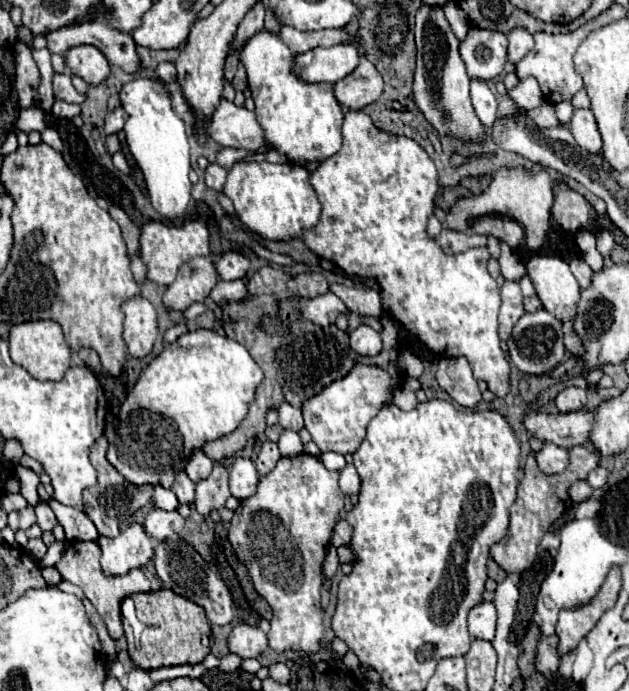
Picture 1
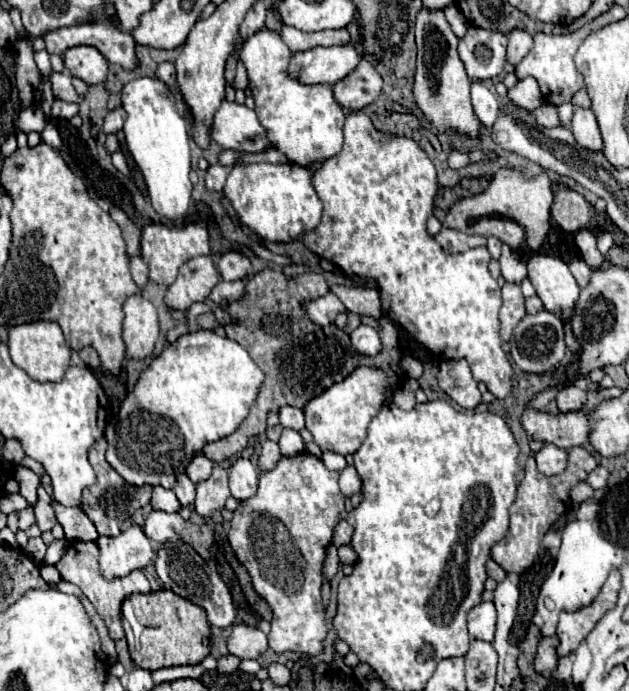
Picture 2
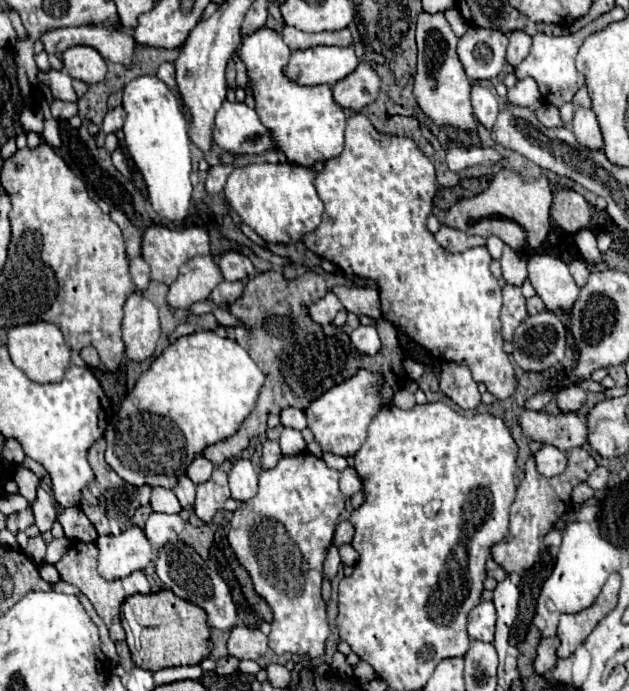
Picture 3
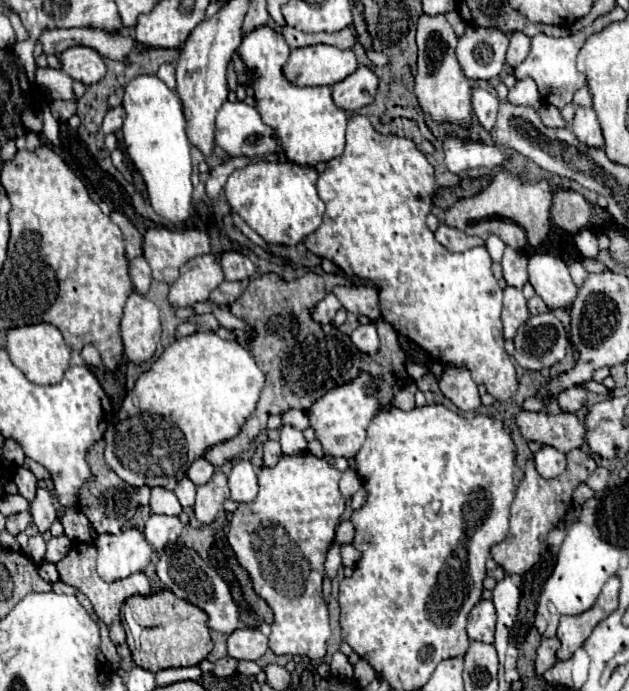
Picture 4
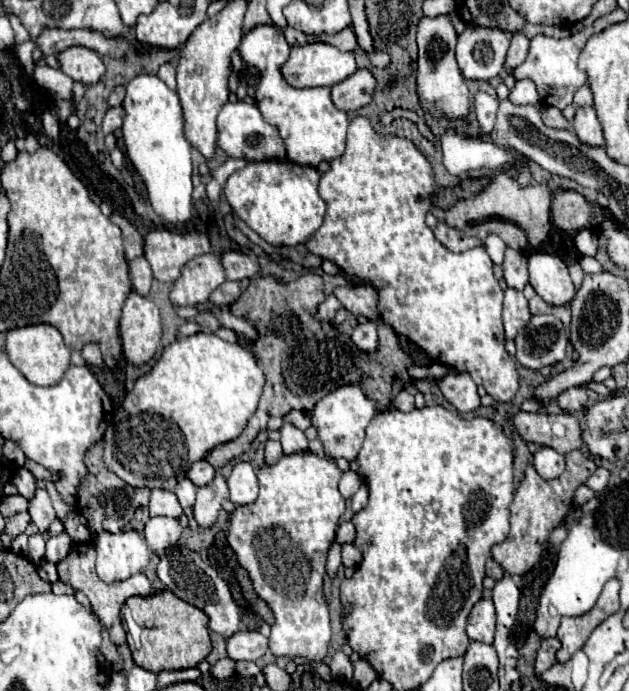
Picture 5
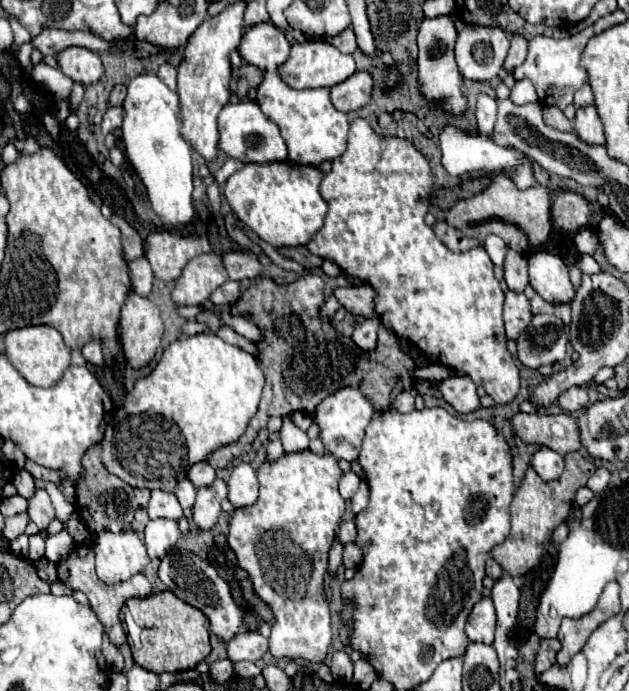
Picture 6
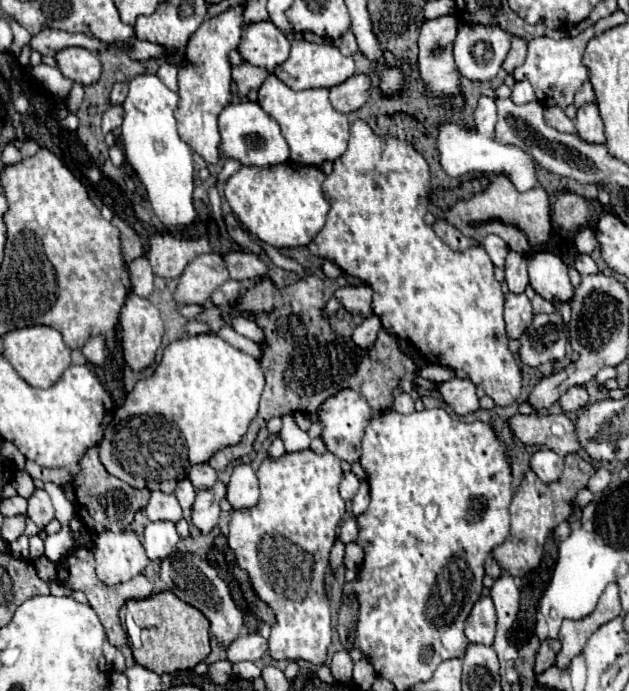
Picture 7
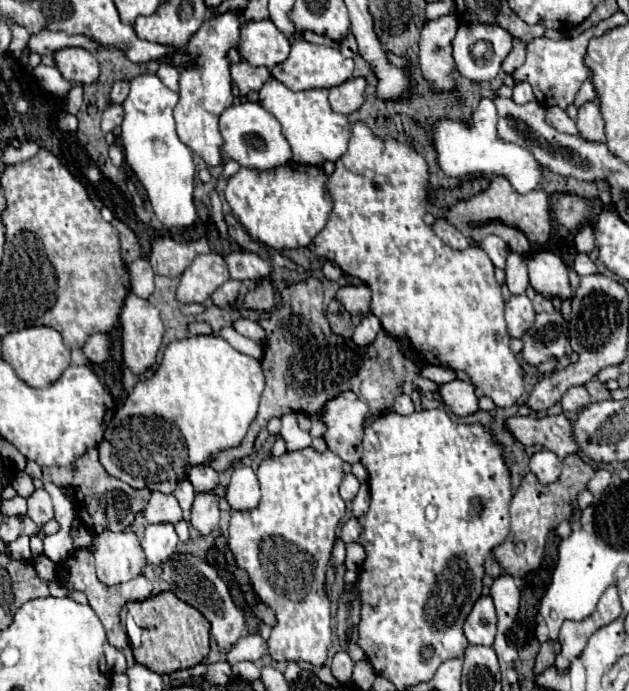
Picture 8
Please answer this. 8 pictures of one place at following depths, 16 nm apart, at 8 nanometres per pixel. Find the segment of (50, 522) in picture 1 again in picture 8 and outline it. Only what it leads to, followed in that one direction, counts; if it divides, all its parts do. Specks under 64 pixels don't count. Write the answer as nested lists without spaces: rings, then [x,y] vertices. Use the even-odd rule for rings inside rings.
[[[36,490],[28,498],[28,516],[36,522],[38,528],[42,528],[46,522],[50,522],[54,518],[52,500],[50,500],[50,496],[48,496],[46,490]]]

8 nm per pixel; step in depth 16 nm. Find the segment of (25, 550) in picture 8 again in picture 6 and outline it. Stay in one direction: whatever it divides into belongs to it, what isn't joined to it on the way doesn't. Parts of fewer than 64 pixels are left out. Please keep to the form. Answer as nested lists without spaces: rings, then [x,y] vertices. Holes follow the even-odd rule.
[[[20,534],[20,536],[10,544],[10,550],[16,552],[18,556],[28,556],[28,536],[26,536],[26,534]]]

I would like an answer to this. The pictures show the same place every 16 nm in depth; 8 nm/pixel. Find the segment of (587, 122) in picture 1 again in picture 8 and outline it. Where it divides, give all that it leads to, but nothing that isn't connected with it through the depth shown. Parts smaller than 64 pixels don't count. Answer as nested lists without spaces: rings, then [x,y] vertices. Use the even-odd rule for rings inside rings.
[[[588,102],[578,108],[578,118],[576,118],[578,132],[584,140],[588,142],[606,142],[604,136],[604,120],[600,116],[600,108],[596,102]]]

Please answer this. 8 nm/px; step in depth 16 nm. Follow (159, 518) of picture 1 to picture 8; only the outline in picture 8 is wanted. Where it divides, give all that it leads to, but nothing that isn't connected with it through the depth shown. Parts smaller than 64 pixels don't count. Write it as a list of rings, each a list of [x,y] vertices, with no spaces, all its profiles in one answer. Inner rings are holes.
[[[158,522],[158,524],[148,524],[142,540],[144,554],[150,564],[162,564],[176,552],[178,544],[178,534],[174,530],[174,524],[170,522]]]

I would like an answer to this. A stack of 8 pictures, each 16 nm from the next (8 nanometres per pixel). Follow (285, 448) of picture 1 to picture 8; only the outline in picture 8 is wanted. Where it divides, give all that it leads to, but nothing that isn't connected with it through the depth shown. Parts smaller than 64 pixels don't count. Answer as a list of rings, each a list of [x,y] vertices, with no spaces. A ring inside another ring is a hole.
[[[288,412],[282,418],[282,430],[280,436],[286,442],[286,450],[302,450],[306,446],[310,446],[310,436],[304,434],[298,424],[296,424],[296,412]]]

